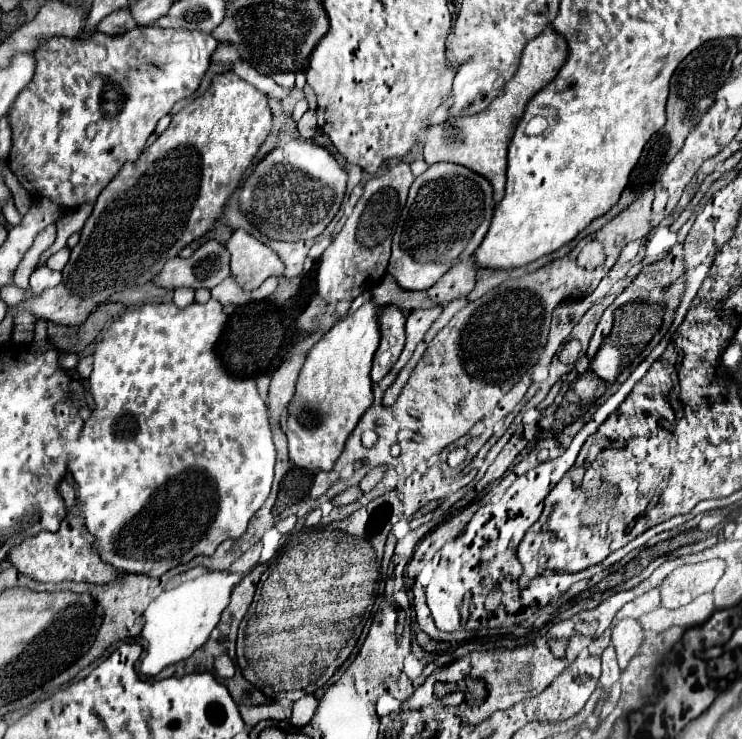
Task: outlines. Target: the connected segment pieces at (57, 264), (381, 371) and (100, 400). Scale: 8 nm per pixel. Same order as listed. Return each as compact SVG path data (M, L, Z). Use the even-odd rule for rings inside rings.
M65 245L61 251L57 251L55 255L51 255L49 259L47 259L47 267L49 269L55 269L55 271L61 271L65 265L67 265L67 261L69 261L69 247Z
M395 305L385 307L379 315L379 323L381 323L381 343L375 353L371 369L373 383L379 383L389 373L389 369L395 365L405 345L405 315L399 307Z
M209 299L207 303L191 303L185 309L177 307L173 301L145 303L141 307L127 309L107 327L103 339L95 343L95 351L91 355L93 369L89 377L89 393L95 401L95 409L91 411L91 417L83 423L77 443L67 449L67 469L77 483L77 501L81 505L81 517L85 521L85 527L95 537L93 547L99 551L103 561L123 573L161 577L169 569L189 563L197 555L211 555L225 539L239 539L245 533L249 519L269 497L275 465L275 447L271 441L267 405L259 397L253 379L237 379L223 369L215 349L225 321L227 315L223 313L221 303L215 299Z

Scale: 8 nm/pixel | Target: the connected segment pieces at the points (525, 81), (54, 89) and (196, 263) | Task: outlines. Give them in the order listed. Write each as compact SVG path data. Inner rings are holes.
M547 25L543 29L543 33L539 33L535 39L531 39L523 53L521 53L521 61L519 67L513 75L511 81L505 83L505 87L501 89L501 93L495 97L495 101L491 101L491 105L477 115L469 115L469 117L457 117L457 119L447 119L441 125L435 125L427 131L427 139L423 145L423 153L425 153L425 161L427 165L439 163L439 161L447 161L447 163L459 163L475 173L481 173L483 177L487 177L493 185L493 199L495 203L499 203L503 199L506 185L507 172L507 145L509 139L513 137L513 131L519 123L519 119L523 117L525 105L527 101L541 91L549 81L555 79L555 75L559 73L563 61L567 57L567 43L565 39L561 39L551 25ZM449 131L457 131L457 137L449 137Z
M159 25L135 27L135 29L131 29L127 33L121 33L121 35L95 33L87 41L67 39L67 37L51 37L51 39L47 39L35 51L35 59L37 59L35 77L31 79L27 89L23 89L23 93L19 93L15 105L9 111L9 119L11 119L9 123L11 123L11 129L13 129L13 147L11 147L11 153L9 153L9 167L11 167L13 175L19 179L19 183L27 189L29 195L33 195L33 197L49 197L53 203L57 203L57 205L61 205L65 209L75 209L75 207L79 207L79 205L83 205L87 201L95 201L99 197L99 193L107 187L107 183L123 167L123 163L135 161L141 155L141 151L145 147L145 141L155 131L157 121L161 117L165 117L179 99L189 97L199 87L199 81L201 81L203 73L209 69L211 55L215 53L217 45L219 45L219 41L211 33L189 31L189 29L163 29Z
M217 241L203 243L189 259L173 257L165 263L165 267L155 275L153 283L165 289L177 287L215 287L225 277L229 277L229 253Z

